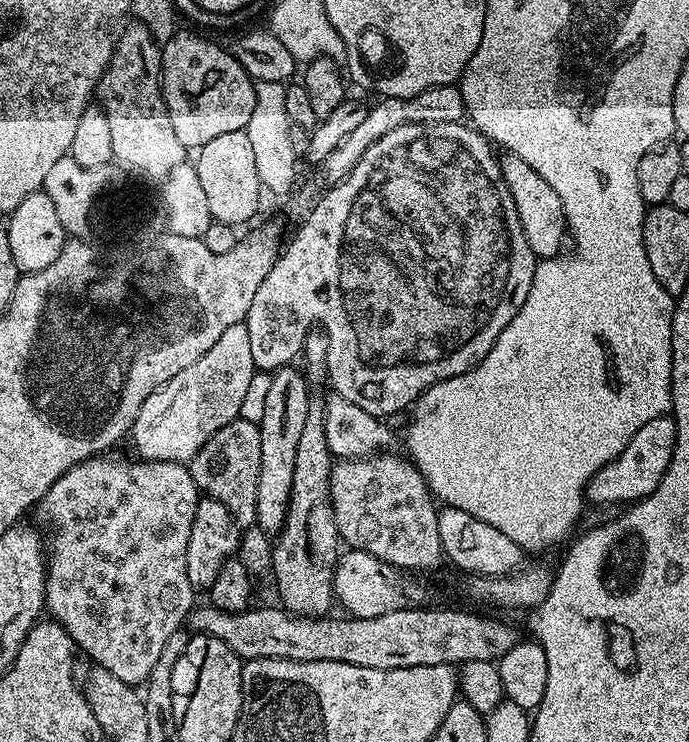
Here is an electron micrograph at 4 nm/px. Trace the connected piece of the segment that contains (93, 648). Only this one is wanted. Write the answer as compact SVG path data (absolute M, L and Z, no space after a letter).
M116 450L107 454L99 454L76 464L58 482L54 482L38 503L38 512L46 519L52 520L56 533L50 536L50 551L46 556L46 571L44 573L44 602L51 619L64 627L75 641L77 649L84 652L93 660L97 668L105 668L120 678L122 682L133 686L143 685L147 680L150 670L154 670L154 662L158 662L158 654L162 654L162 646L166 646L166 638L170 634L181 631L182 625L187 621L189 612L194 607L192 595L194 589L190 578L186 574L186 550L190 546L190 530L194 526L194 514L202 493L197 488L191 471L183 463L174 460L142 460L131 458L127 460L119 456Z

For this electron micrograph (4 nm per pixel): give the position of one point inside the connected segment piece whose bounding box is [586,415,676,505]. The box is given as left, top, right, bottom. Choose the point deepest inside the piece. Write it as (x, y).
(635, 474)

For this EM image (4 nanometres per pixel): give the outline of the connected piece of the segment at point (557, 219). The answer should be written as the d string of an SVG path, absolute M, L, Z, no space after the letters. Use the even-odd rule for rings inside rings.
M505 151L498 160L499 179L506 182L510 190L510 198L514 198L514 206L518 210L518 218L522 222L522 230L530 242L530 250L538 258L555 256L561 251L560 243L566 240L566 225L564 223L564 211L562 210L562 198L534 170L531 166L526 166L522 158L518 158L514 153ZM500 168L500 172L499 172Z

